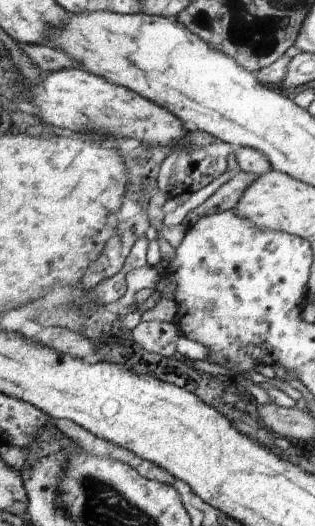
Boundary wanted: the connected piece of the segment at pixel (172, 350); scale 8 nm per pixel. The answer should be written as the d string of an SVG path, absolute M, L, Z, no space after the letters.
M143 321L133 330L133 339L154 354L171 358L177 356L176 344L182 332L178 323L168 321Z

